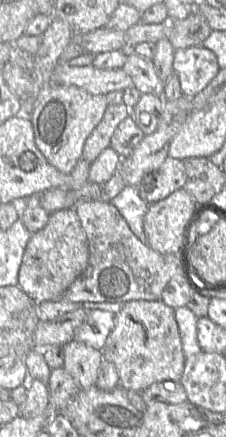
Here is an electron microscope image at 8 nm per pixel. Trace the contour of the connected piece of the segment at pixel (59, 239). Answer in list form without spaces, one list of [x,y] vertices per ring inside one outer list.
[[[75,209],[50,214],[45,227],[32,234],[18,272],[18,286],[37,304],[62,297],[74,280],[87,268],[88,241]]]

